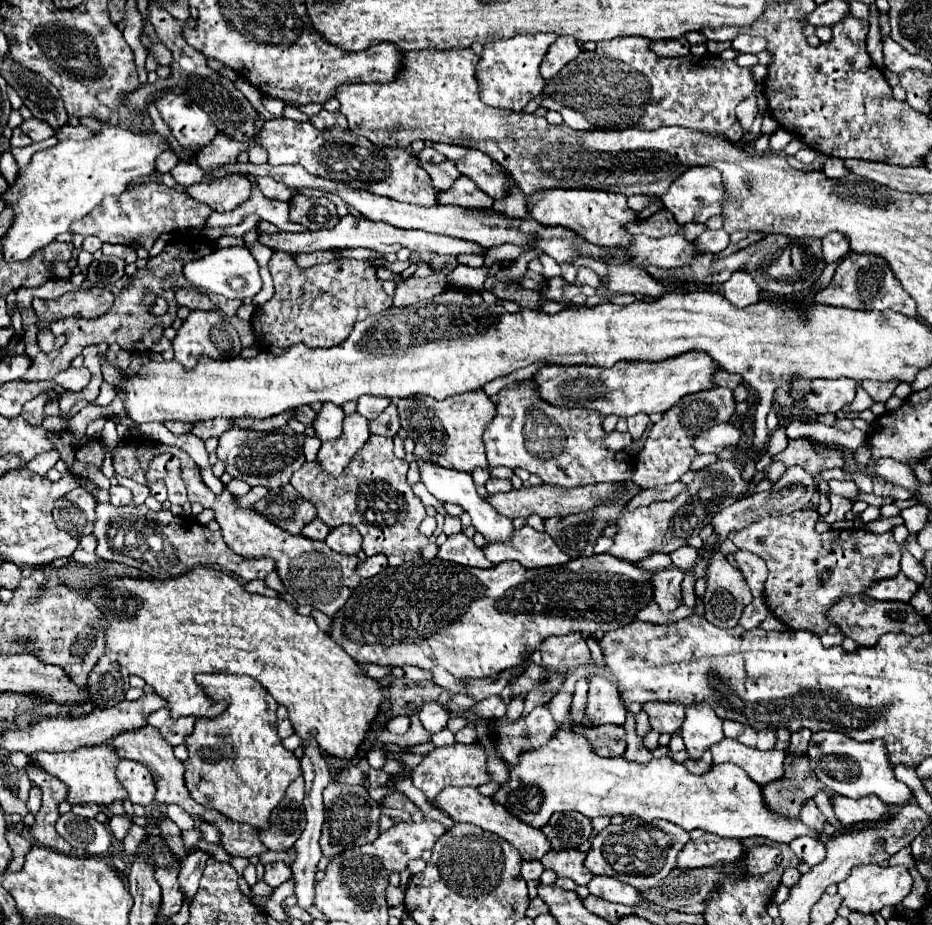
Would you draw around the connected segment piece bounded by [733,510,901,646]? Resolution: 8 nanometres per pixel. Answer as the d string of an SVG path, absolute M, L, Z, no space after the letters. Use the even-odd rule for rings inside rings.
M797 510L777 518L763 518L739 530L733 536L733 544L765 560L769 578L763 598L771 612L789 630L813 630L819 634L823 646L835 646L845 640L845 634L839 626L829 622L827 612L831 606L843 596L867 594L875 582L895 578L899 574L901 554L891 532L873 534L863 528L853 528L815 534L811 522L817 522L815 510ZM793 538L807 540L793 542Z

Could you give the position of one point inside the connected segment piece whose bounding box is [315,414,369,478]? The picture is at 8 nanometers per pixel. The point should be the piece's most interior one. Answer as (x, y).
(332, 457)

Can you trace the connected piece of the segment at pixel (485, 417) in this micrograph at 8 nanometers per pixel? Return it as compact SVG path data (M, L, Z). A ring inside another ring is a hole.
M473 392L445 400L405 398L397 400L397 408L401 428L405 428L407 436L415 442L415 460L463 472L473 472L475 468L489 468L483 446L483 432L495 416L495 404L485 392ZM409 406L413 406L413 410L409 410ZM429 410L433 410L433 414L429 414Z

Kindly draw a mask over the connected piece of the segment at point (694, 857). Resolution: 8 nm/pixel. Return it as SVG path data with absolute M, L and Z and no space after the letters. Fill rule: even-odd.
M705 834L699 840L689 840L681 854L677 854L679 870L691 868L707 868L717 862L733 862L741 856L741 842L729 838L717 838L713 834Z

